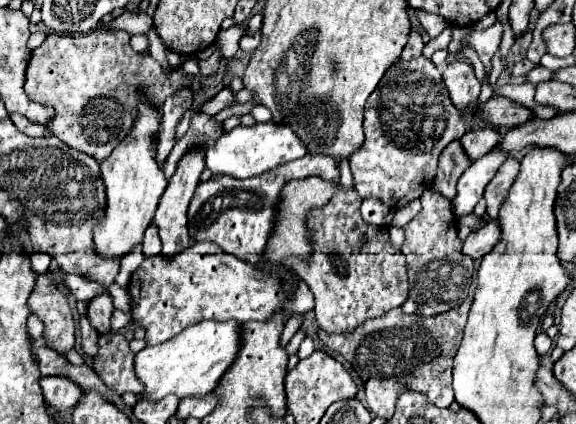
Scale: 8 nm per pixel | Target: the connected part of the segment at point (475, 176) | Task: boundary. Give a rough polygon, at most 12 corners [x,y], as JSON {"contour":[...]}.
{"contour":[[490,150],[458,180],[456,218],[470,214],[508,158],[506,150]]}

